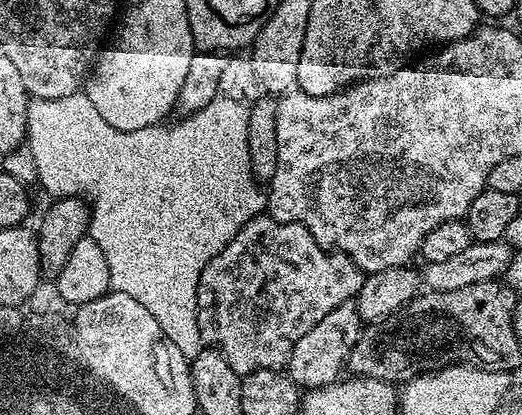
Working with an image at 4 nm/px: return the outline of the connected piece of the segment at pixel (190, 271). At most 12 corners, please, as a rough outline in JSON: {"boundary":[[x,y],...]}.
{"boundary":[[30,99],[49,198],[109,287],[200,354],[203,266],[267,208],[249,105],[115,130]]}

